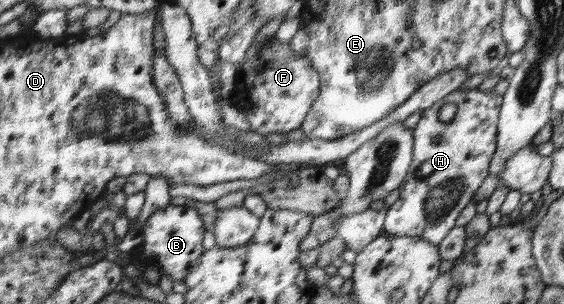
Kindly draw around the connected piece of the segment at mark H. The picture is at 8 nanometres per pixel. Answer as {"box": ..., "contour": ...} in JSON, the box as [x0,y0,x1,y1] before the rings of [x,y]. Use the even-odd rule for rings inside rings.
{"box":[383,89,502,245],"contour":[[[457,89],[422,112],[420,122],[413,130],[412,162],[405,181],[399,187],[399,199],[386,211],[383,233],[422,237],[435,245],[443,241],[449,229],[455,227],[455,219],[459,217],[463,207],[472,202],[483,180],[489,175],[490,163],[497,151],[498,117],[501,115],[502,100],[501,95],[495,95],[491,90]],[[445,103],[455,103],[458,107],[456,116],[447,123],[440,122],[436,115],[437,110]]]}

